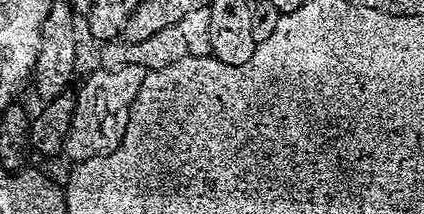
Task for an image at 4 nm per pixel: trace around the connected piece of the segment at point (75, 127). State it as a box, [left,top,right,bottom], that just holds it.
[64,66,148,163]

